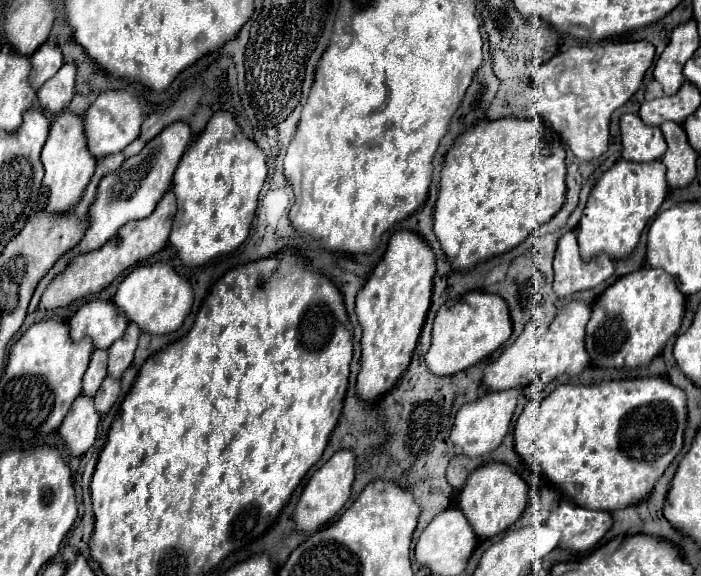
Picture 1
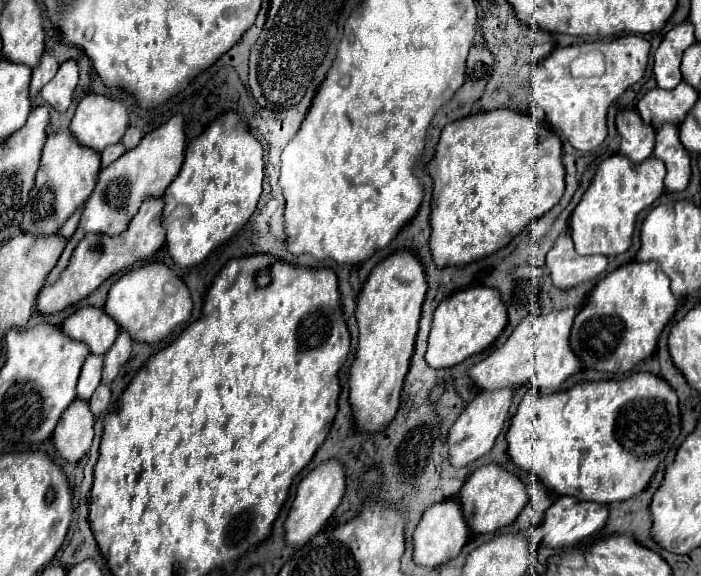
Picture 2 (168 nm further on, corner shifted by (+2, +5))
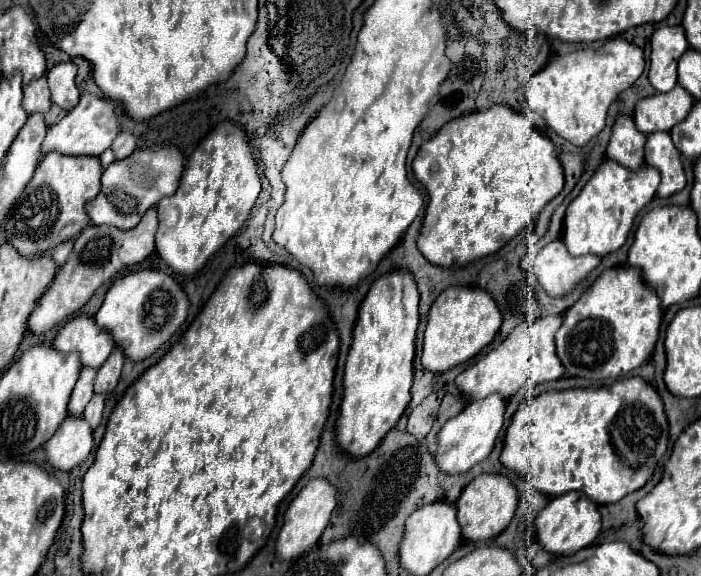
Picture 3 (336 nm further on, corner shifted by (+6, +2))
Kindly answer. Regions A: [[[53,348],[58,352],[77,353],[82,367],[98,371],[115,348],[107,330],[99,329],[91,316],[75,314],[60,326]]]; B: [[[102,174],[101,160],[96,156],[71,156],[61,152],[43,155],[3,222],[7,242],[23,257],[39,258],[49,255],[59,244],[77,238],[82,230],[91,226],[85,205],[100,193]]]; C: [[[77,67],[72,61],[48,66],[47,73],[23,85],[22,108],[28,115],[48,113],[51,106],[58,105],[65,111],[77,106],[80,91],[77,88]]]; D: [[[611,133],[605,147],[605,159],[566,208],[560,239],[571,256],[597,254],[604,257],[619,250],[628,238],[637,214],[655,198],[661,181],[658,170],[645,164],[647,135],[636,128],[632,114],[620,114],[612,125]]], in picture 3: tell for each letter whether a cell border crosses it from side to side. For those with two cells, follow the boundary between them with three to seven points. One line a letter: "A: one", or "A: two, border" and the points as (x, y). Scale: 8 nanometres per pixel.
A: one
B: one
C: two, border (45, 75), (50, 99), (53, 104)
D: two, border (605, 159), (613, 159), (628, 169), (637, 169), (644, 164)

